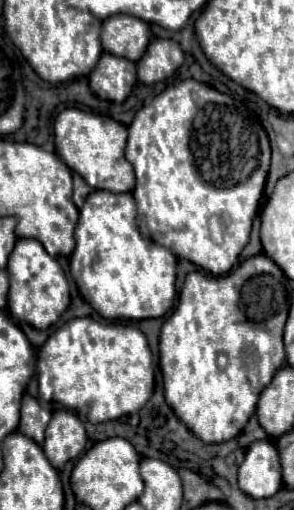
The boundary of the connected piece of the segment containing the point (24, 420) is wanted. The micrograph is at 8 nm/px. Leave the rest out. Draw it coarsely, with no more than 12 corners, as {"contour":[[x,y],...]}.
{"contour":[[24,395],[18,431],[42,445],[50,411]]}

